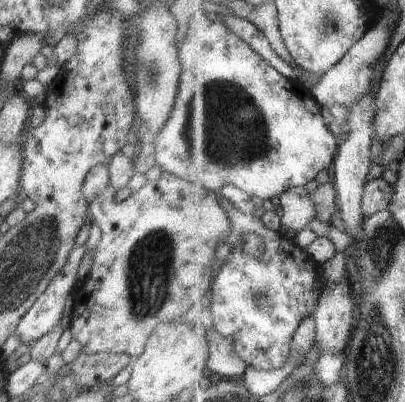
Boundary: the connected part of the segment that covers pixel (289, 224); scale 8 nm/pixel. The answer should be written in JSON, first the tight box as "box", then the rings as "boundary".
{"box":[282,187,317,240],"boundary":[[[305,187],[292,188],[282,198],[284,216],[282,217],[283,236],[295,240],[296,236],[317,218],[312,195]]]}

